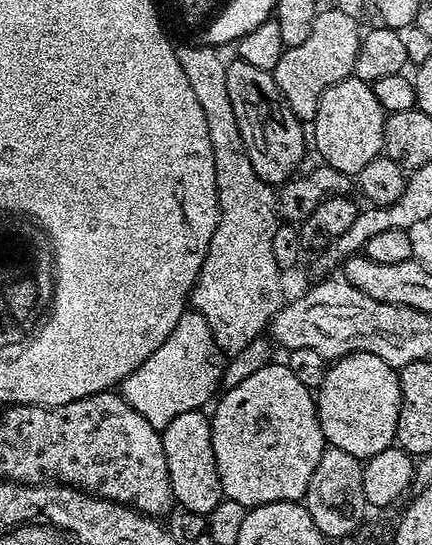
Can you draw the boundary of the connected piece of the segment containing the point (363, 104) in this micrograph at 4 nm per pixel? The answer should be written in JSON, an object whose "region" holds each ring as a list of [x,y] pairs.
{"region":[[[348,78],[329,86],[329,90],[321,94],[313,121],[318,159],[333,170],[341,170],[347,176],[354,177],[383,152],[386,121],[381,102],[377,102],[368,81]]]}

